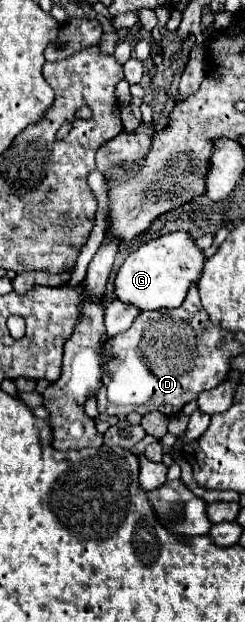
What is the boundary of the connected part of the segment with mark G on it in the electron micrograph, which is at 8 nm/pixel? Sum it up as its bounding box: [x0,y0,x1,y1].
[114,231,206,311]

